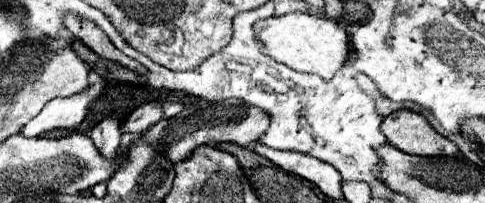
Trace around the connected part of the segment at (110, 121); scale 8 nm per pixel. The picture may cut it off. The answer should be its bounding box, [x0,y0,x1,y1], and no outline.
[90,114,120,158]

